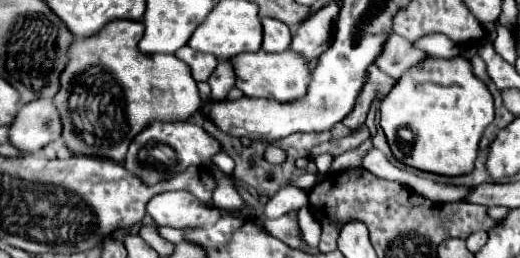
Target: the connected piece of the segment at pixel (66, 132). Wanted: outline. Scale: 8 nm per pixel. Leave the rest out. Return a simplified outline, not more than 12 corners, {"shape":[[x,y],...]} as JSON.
{"shape":[[141,21],[69,47],[55,105],[73,153],[121,163],[149,121],[201,107]]}

